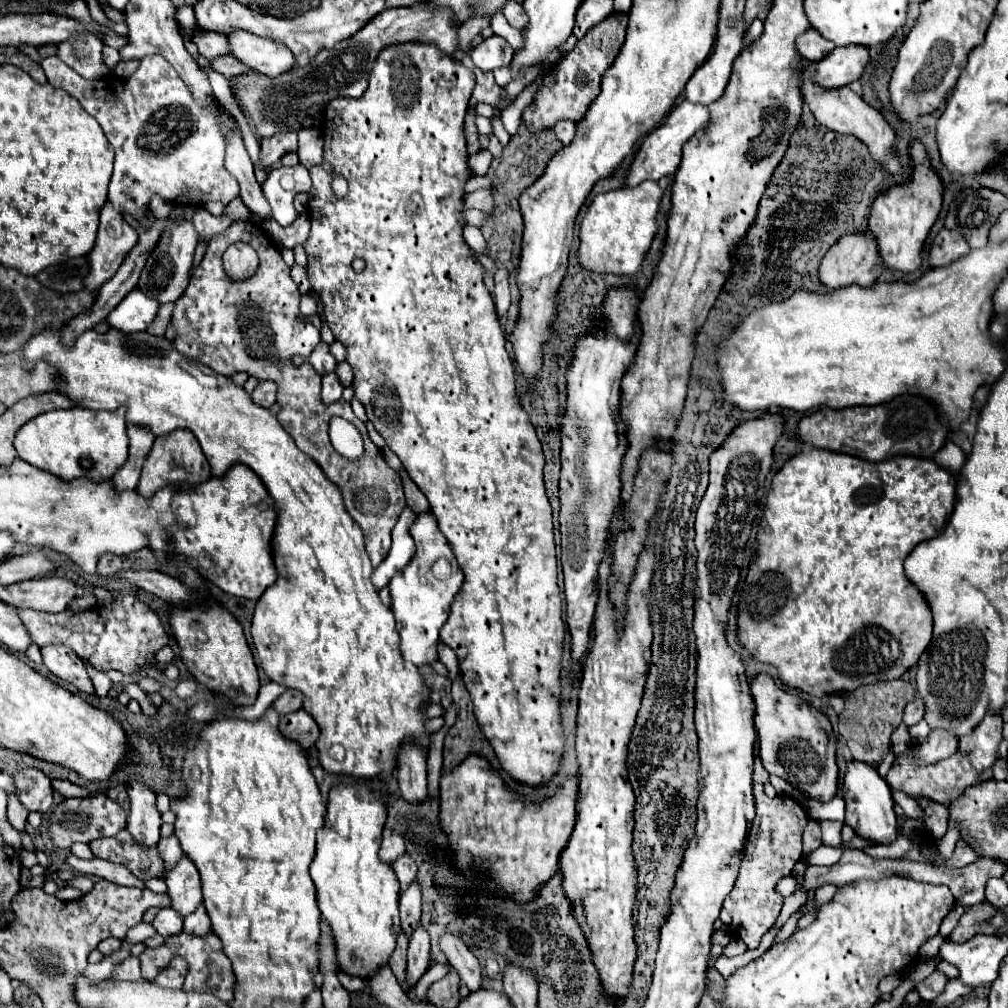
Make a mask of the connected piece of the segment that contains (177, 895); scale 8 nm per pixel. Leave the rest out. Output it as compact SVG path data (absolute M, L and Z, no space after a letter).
M184 855L180 863L166 873L168 897L172 899L172 909L178 911L182 917L194 913L202 903L202 889L200 889L200 875L194 863Z

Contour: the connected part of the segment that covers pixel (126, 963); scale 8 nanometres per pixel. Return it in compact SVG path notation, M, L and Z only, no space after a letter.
M128 955L128 959L124 959L112 973L110 977L112 981L136 981L136 983L142 983L146 981L141 975L141 963L140 959L136 955Z

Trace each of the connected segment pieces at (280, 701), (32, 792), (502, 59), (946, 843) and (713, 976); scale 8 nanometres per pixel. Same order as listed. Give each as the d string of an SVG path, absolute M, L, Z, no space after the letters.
M288 689L288 691L284 691L272 705L274 705L282 715L286 715L286 713L298 711L298 709L302 707L302 695L300 695L298 691Z
M20 769L20 779L14 779L16 795L28 811L46 813L52 805L52 785L50 779L40 769Z
M492 35L492 37L484 39L472 51L472 59L474 59L476 67L480 67L482 71L494 71L498 67L510 65L512 55L514 55L514 49L500 35Z
M956 827L948 828L945 835L941 838L938 849L945 859L949 859L955 849L959 839L958 829Z
M710 969L706 975L706 987L710 989L712 999L718 1003L718 999L722 999L722 991L724 991L724 977L716 969Z

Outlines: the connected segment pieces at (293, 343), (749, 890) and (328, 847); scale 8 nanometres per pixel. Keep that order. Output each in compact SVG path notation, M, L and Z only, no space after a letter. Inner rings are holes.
M238 221L224 233L212 237L202 263L192 271L188 289L182 299L174 303L170 323L176 329L176 337L172 343L182 355L214 369L220 375L230 377L244 371L258 381L278 383L276 403L280 405L280 413L276 417L280 425L296 441L298 449L312 457L326 477L336 483L346 511L364 533L364 545L372 567L378 567L388 555L390 531L406 507L402 479L386 465L382 451L370 441L366 425L352 413L352 407L346 401L340 399L332 405L324 405L320 401L320 375L314 367L308 361L300 367L290 363L292 355L308 357L320 343L320 331L310 321L298 319L298 305L300 293L290 277L290 267L282 261L274 243L266 237L266 231L250 221ZM234 241L246 241L260 257L256 275L242 283L232 283L222 271L222 253ZM336 415L350 421L364 439L364 453L356 461L336 453L328 439L328 423Z
M754 785L754 799L756 799L756 817L752 829L748 833L748 847L746 857L742 859L738 879L734 889L724 899L724 909L732 915L730 929L734 933L746 931L746 945L748 949L756 949L762 935L772 927L780 909L782 897L776 893L776 883L782 877L792 873L792 867L802 859L802 831L808 823L806 811L790 797L766 797L762 785Z
M354 781L350 785L340 785L330 791L326 827L316 835L316 855L310 865L310 877L316 885L316 905L324 921L332 929L332 939L336 947L336 959L340 971L348 975L358 975L370 979L378 967L386 967L394 953L396 937L400 933L398 917L398 895L400 883L388 863L378 859L378 849L382 843L382 825L386 821L386 801L380 791L372 791L364 781Z

